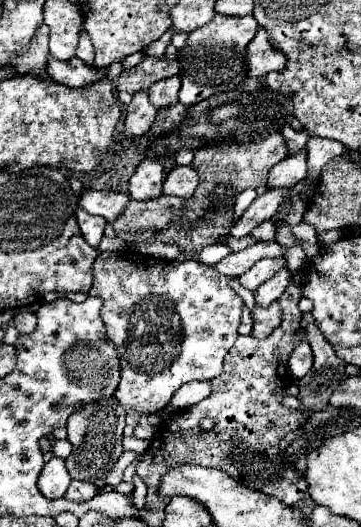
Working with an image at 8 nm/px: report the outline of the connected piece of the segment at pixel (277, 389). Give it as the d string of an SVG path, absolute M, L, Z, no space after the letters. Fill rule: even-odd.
M291 280L283 296L277 300L283 312L279 328L275 328L265 340L239 336L225 358L224 371L211 380L211 394L199 404L171 412L163 424L157 426L147 452L141 454L137 464L137 474L149 488L145 508L165 510L167 498L157 496L159 476L177 464L199 464L223 470L245 488L275 496L287 506L295 506L299 500L303 500L307 492L305 478L299 476L293 464L279 462L279 442L287 432L299 428L307 420L299 410L291 410L281 404L287 396L287 386L293 384L293 378L287 376L289 354L303 340L301 312L297 308L299 298L301 290ZM205 416L215 420L215 426L209 432L199 430L199 420Z

